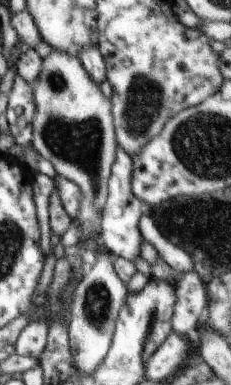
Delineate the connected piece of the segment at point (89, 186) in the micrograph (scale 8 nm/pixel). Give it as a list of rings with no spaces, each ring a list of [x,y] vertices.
[[[53,50],[42,61],[38,78],[30,85],[30,95],[35,98],[36,114],[33,120],[32,148],[39,156],[52,163],[60,177],[77,184],[81,190],[81,201],[73,222],[80,228],[80,241],[92,240],[101,234],[103,210],[109,195],[109,178],[114,161],[117,160],[117,136],[111,113],[111,100],[104,97],[100,87],[88,76],[81,60],[76,55]]]

